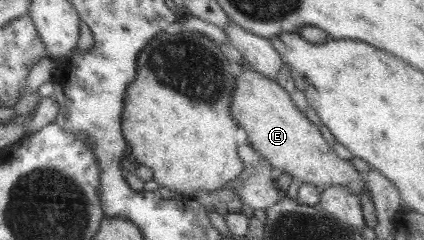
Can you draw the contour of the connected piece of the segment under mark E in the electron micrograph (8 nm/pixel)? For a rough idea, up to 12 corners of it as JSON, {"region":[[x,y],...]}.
{"region":[[244,63],[231,120],[271,167],[365,190],[277,81]]}

